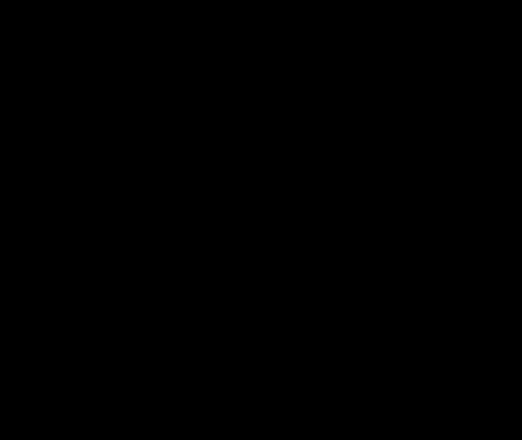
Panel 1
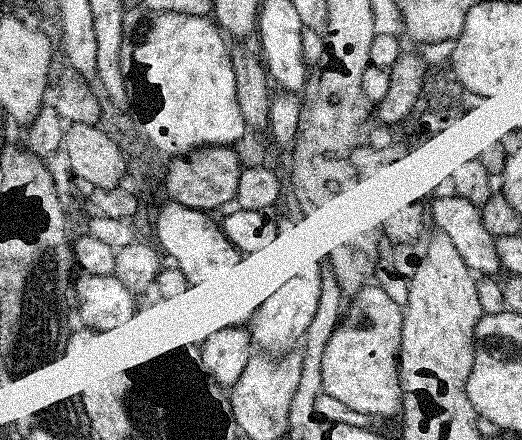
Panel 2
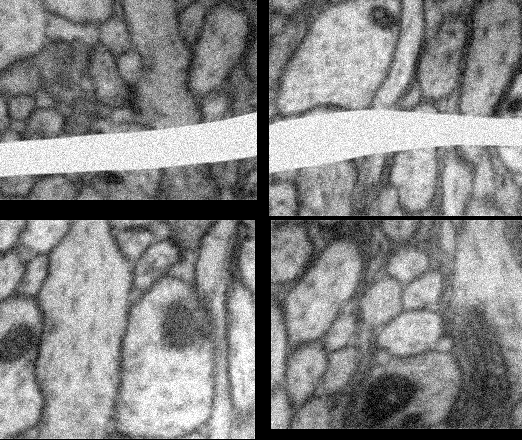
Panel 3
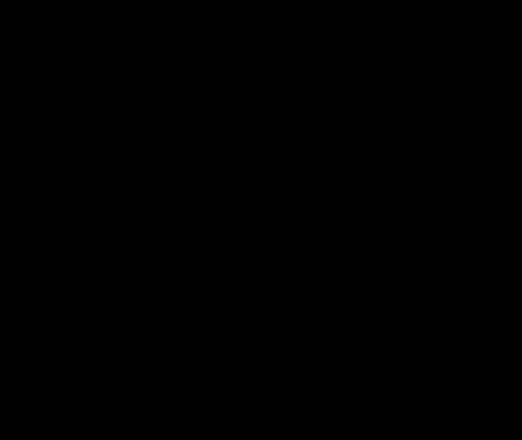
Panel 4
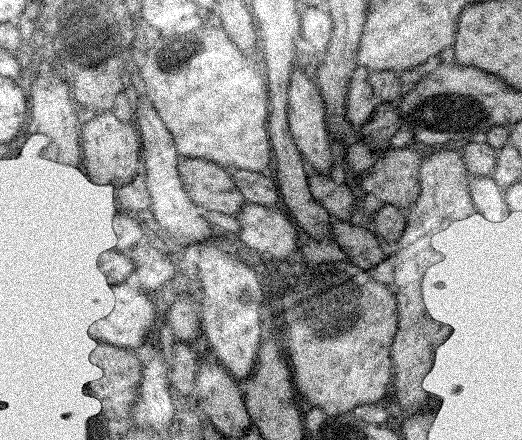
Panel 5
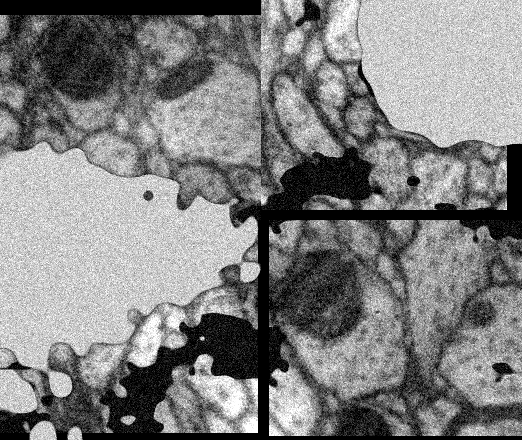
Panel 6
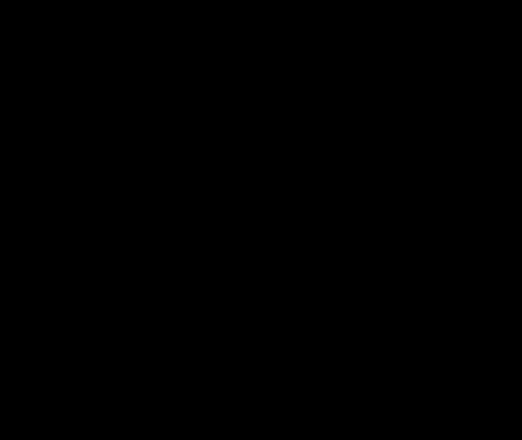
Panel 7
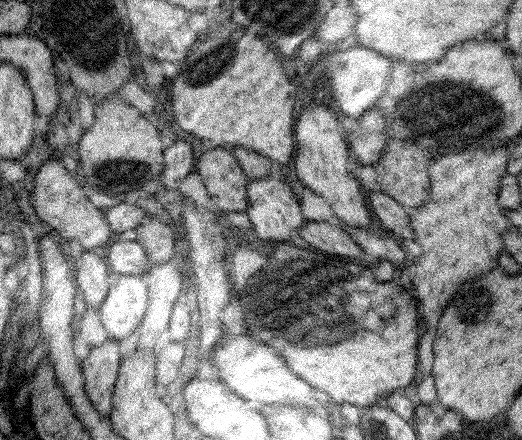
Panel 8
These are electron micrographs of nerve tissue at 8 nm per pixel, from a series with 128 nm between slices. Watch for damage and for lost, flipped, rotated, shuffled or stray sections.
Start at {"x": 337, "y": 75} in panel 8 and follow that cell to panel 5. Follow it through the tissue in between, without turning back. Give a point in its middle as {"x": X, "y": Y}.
{"x": 361, "y": 104}

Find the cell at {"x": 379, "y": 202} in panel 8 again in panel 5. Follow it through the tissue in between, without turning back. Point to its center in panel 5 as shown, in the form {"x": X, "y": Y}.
{"x": 390, "y": 223}

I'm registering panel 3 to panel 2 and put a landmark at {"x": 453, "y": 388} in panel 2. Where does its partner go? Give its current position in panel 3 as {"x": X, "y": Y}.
{"x": 54, "y": 402}

